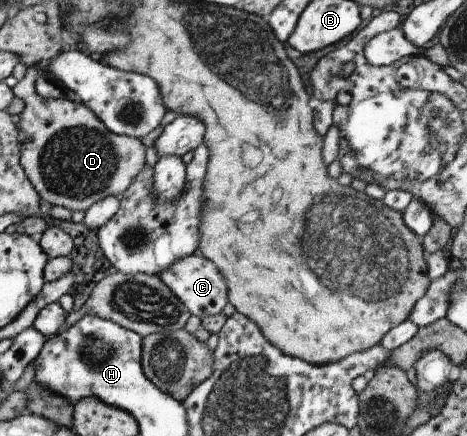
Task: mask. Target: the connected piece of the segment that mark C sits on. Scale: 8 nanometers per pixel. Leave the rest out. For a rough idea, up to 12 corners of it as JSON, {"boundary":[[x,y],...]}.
{"boundary":[[200,253],[158,277],[201,319],[229,302],[220,270]]}

